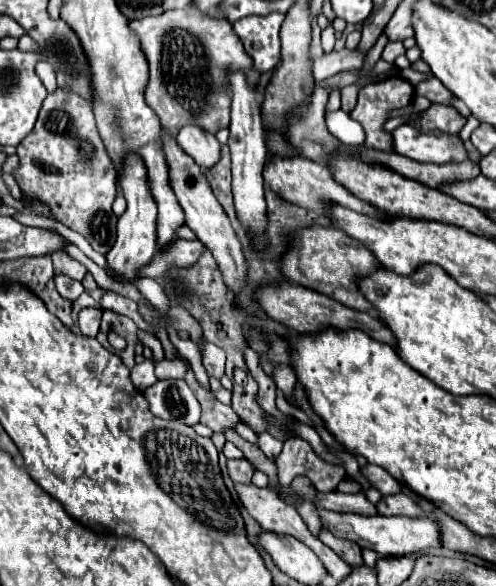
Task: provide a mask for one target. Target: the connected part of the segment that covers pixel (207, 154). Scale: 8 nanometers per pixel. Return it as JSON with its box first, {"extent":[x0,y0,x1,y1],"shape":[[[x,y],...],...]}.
{"extent":[177,125,221,169],"shape":[[[197,125],[183,127],[177,135],[177,143],[195,159],[195,163],[199,163],[199,167],[211,169],[219,161],[221,143],[215,139],[215,135],[199,129]]]}

